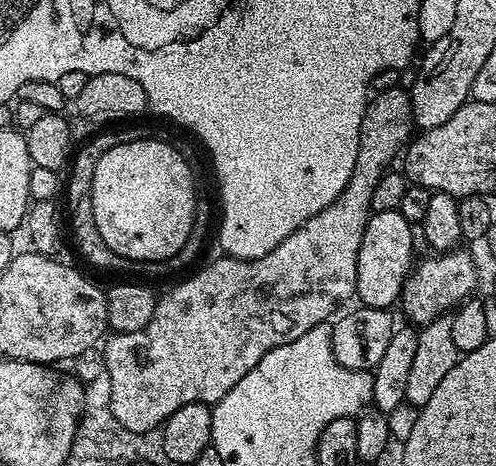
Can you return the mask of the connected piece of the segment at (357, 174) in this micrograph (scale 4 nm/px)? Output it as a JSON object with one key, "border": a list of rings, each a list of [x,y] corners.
{"border":[[[398,86],[383,90],[366,103],[351,178],[346,180],[344,190],[335,202],[331,202],[331,206],[319,210],[319,214],[309,217],[307,222],[298,224],[294,232],[287,234],[275,250],[263,254],[263,258],[240,260],[222,255],[221,260],[211,261],[206,268],[179,281],[166,296],[158,299],[155,314],[151,314],[151,322],[147,322],[143,330],[118,332],[104,341],[109,408],[123,427],[132,432],[152,433],[183,406],[217,404],[228,394],[231,386],[235,386],[235,382],[239,382],[239,378],[251,371],[270,350],[326,323],[330,319],[328,316],[334,315],[336,304],[354,299],[359,242],[363,242],[363,230],[373,212],[375,186],[392,165],[389,163],[402,155],[415,132],[413,103],[409,101],[409,92],[403,89]]]}

